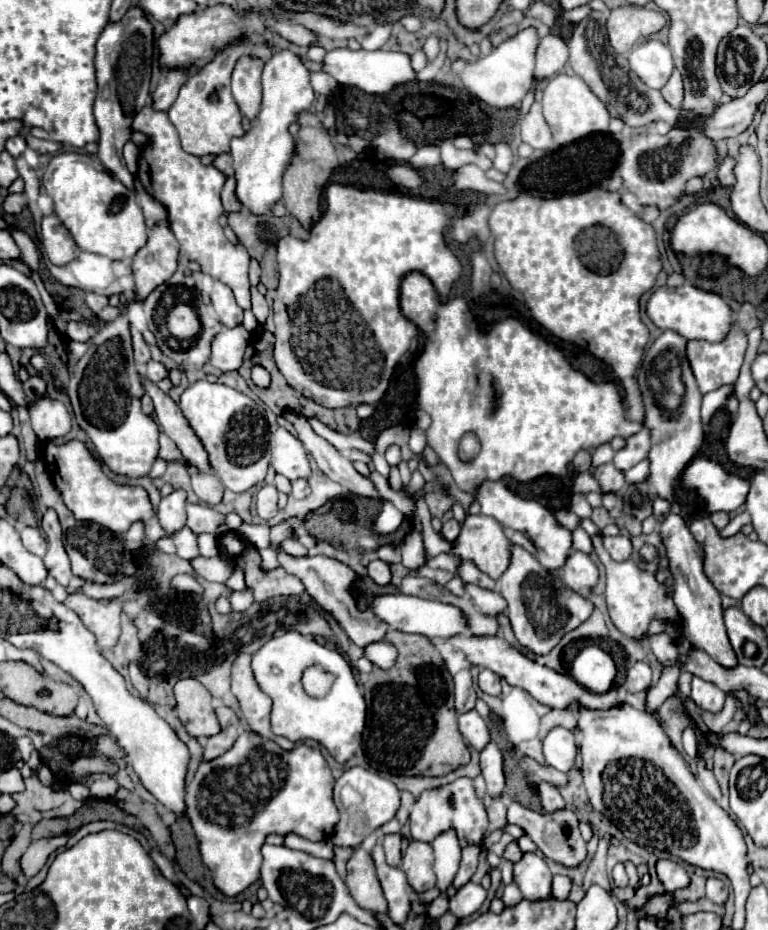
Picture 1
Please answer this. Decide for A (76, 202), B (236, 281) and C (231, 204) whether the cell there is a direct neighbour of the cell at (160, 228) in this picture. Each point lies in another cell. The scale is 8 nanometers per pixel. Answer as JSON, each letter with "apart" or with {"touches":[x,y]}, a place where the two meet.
{"A":{"touches":[143,245]},"B":{"touches":[176,238]},"C":"apart"}

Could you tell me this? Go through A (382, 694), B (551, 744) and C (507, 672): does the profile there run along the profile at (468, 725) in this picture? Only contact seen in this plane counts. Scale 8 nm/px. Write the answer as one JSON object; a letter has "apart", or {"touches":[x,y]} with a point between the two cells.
{"A":{"touches":[461,733]},"B":"apart","C":"apart"}

